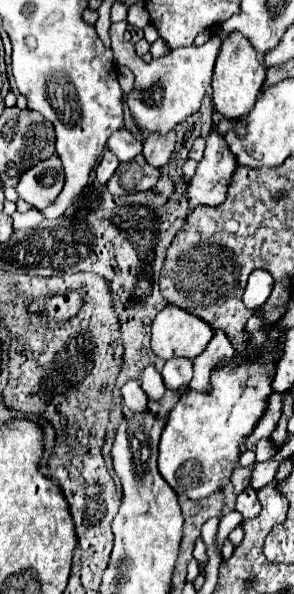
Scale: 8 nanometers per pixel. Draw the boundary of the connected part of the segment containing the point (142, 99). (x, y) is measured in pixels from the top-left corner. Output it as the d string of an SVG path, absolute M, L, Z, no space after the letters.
M116 22L110 26L110 36L112 36L112 52L116 64L126 64L134 76L134 90L126 96L126 104L130 112L136 118L136 124L142 126L148 132L170 132L176 124L180 124L184 118L194 114L202 98L206 94L206 86L212 80L212 70L214 70L214 60L220 52L220 44L226 40L226 32L212 34L210 40L204 46L186 46L186 48L176 48L150 64L146 64L140 56L136 56L134 46L124 40L124 30L126 22Z

